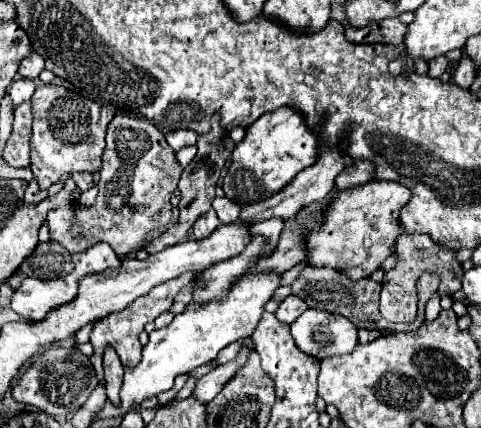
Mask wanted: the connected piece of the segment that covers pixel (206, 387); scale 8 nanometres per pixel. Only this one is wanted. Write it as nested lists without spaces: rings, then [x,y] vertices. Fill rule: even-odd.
[[[248,337],[248,339],[242,341],[240,353],[236,355],[234,361],[224,363],[224,365],[216,365],[214,371],[210,371],[208,375],[204,375],[204,377],[198,379],[196,389],[194,389],[192,395],[194,395],[196,399],[200,399],[202,403],[212,401],[212,399],[220,393],[222,385],[226,385],[226,383],[236,375],[236,371],[240,371],[240,369],[244,367],[244,363],[246,363],[246,359],[248,359],[248,353],[252,353],[252,351],[254,351],[252,337]]]

